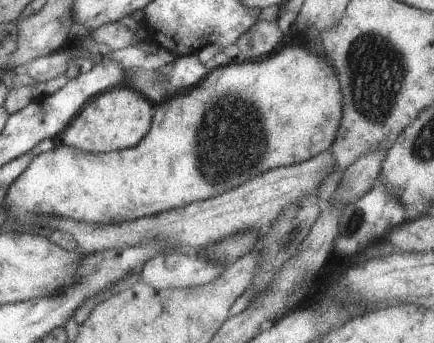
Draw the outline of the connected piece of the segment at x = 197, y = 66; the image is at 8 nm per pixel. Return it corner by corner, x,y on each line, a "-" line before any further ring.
198,52
179,56
174,64
174,69
167,75
167,78
178,93
194,88
210,72
200,61

